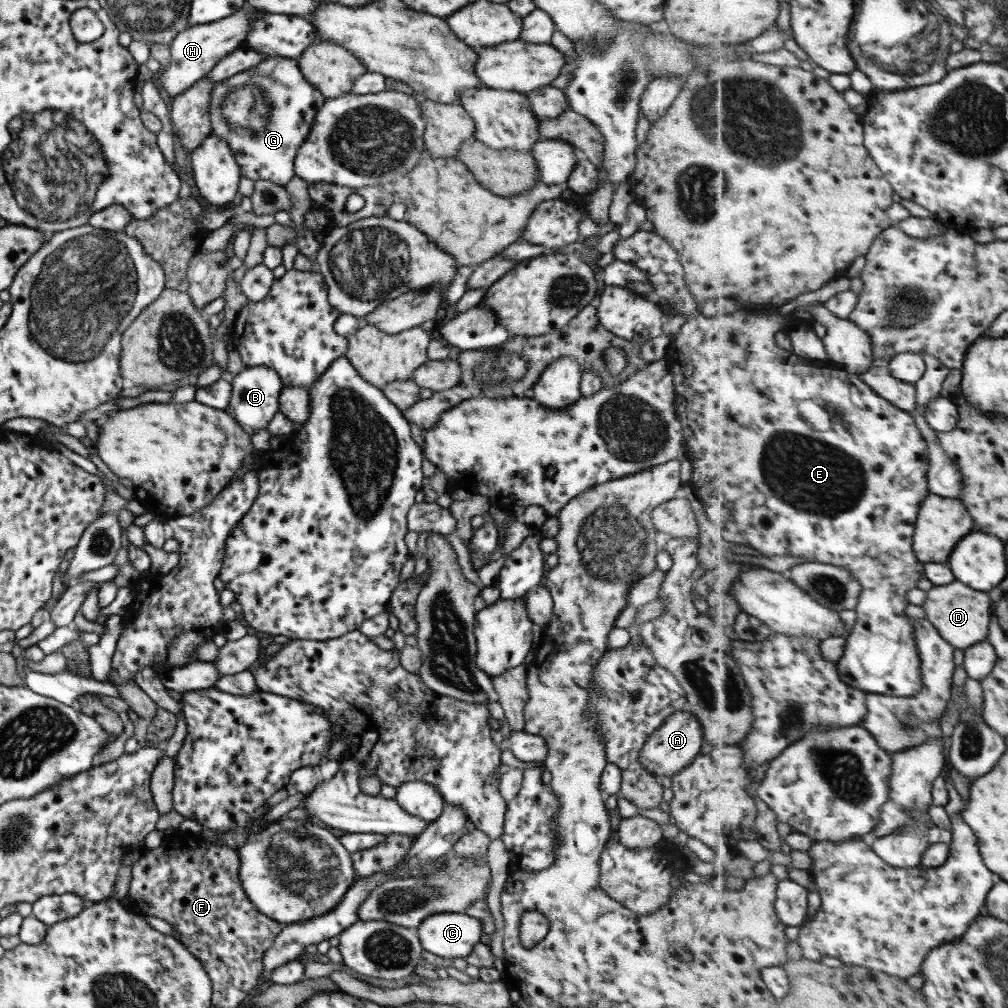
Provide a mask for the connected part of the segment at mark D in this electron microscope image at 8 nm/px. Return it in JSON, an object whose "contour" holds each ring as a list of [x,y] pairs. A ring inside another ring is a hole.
{"contour":[[[953,582],[945,586],[932,586],[927,591],[927,599],[923,606],[926,611],[926,617],[931,621],[931,624],[938,627],[943,638],[955,646],[956,649],[964,650],[987,640],[992,617],[991,612],[993,606],[991,598],[987,592],[981,590],[973,590],[969,586],[965,586],[963,582]]]}

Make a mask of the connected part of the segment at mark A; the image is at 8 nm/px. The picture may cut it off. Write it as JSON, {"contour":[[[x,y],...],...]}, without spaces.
{"contour":[[[686,708],[677,710],[669,714],[661,723],[661,726],[647,737],[643,747],[639,749],[637,765],[655,778],[657,776],[667,776],[671,779],[675,772],[687,768],[691,760],[699,754],[703,745],[702,736],[697,716],[691,714]]]}

